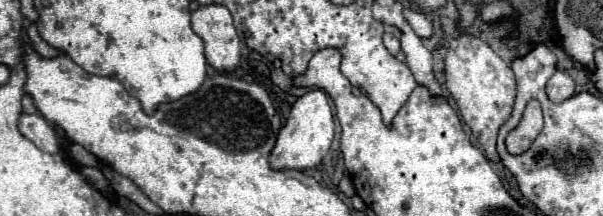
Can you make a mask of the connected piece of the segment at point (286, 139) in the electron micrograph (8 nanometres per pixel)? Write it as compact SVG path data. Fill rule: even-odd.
M320 89L308 91L306 95L298 97L298 101L294 103L286 125L280 129L276 145L270 153L270 167L276 171L284 171L284 169L296 169L296 171L306 171L316 167L324 155L328 153L330 145L334 139L334 121L332 121L332 111L328 105L328 95Z

